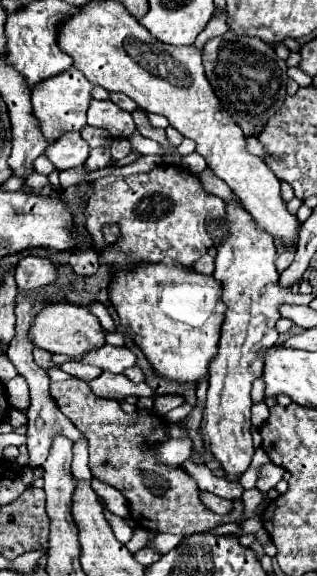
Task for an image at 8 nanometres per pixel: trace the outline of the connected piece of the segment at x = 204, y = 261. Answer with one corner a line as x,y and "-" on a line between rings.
202,255
196,263
194,263
194,271
198,271
198,273
204,273
204,275
212,275
212,271
214,271
214,257
212,255

